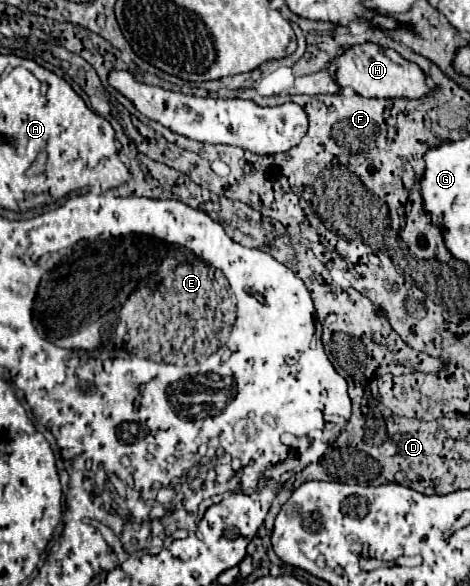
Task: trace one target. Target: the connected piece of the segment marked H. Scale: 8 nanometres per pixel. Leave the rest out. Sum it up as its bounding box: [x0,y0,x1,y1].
[331,43,431,99]

